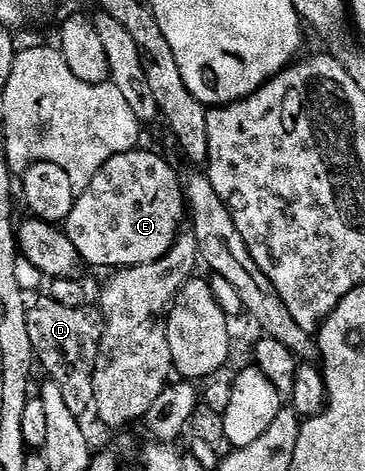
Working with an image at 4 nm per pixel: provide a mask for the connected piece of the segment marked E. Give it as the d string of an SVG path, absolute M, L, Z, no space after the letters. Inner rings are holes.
M137 148L111 158L90 180L90 184L76 195L76 203L62 229L73 241L83 261L92 266L141 266L150 264L175 244L186 222L186 203L182 191L182 180L160 154L151 154L145 148Z

